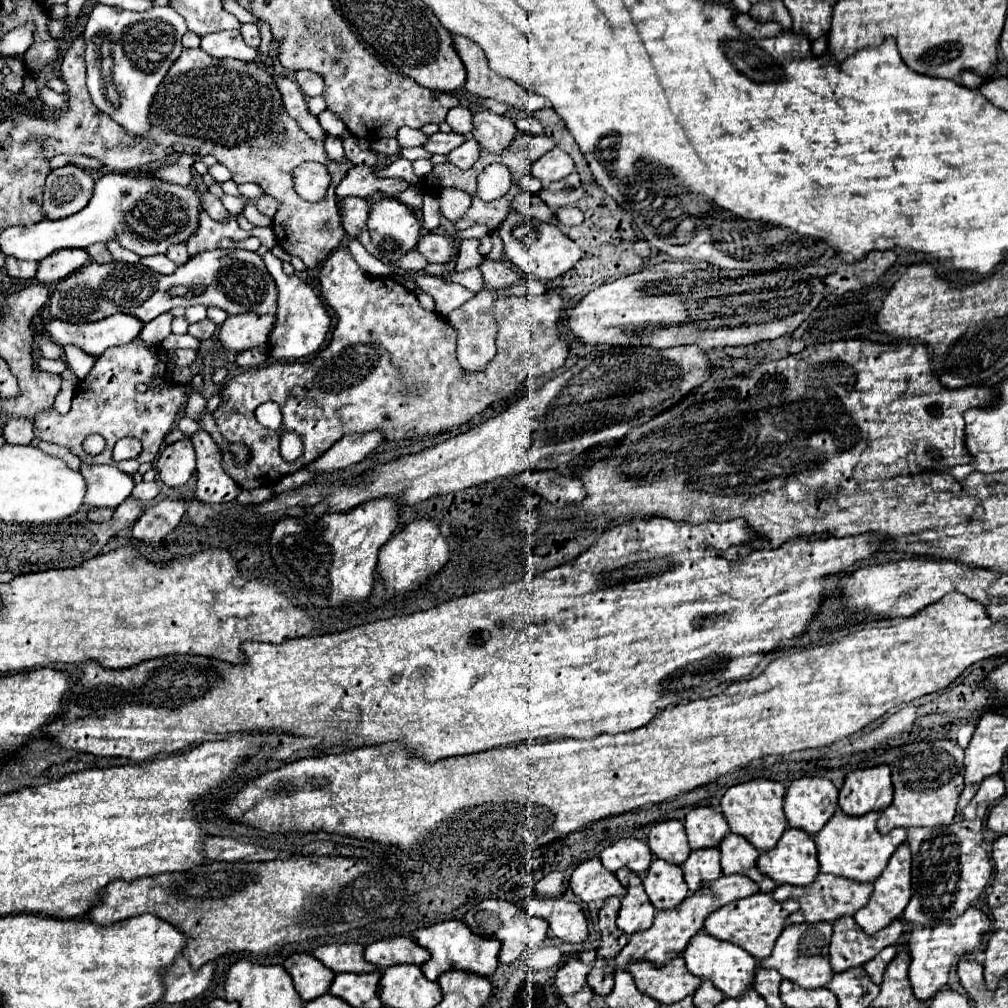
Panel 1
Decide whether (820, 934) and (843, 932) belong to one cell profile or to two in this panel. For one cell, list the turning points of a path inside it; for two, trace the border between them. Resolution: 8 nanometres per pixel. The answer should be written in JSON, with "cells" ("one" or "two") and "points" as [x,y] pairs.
{"cells":"two","points":[[833,924],[833,933],[831,943],[829,944],[829,960],[830,965],[832,966],[832,969],[835,971],[835,973]]}

